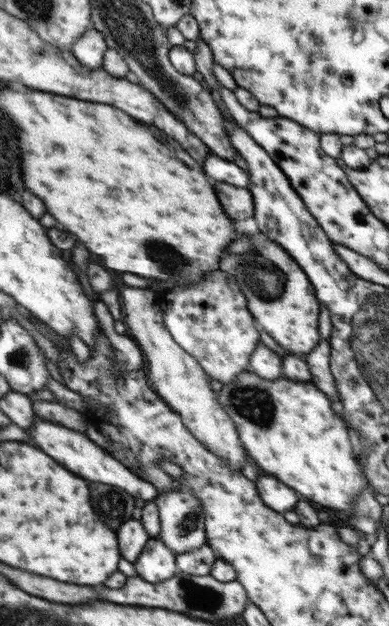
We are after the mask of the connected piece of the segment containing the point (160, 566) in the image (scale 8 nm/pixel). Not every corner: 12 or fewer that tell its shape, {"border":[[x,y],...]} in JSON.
{"border":[[153,538],[135,566],[147,582],[177,574],[175,554]]}

